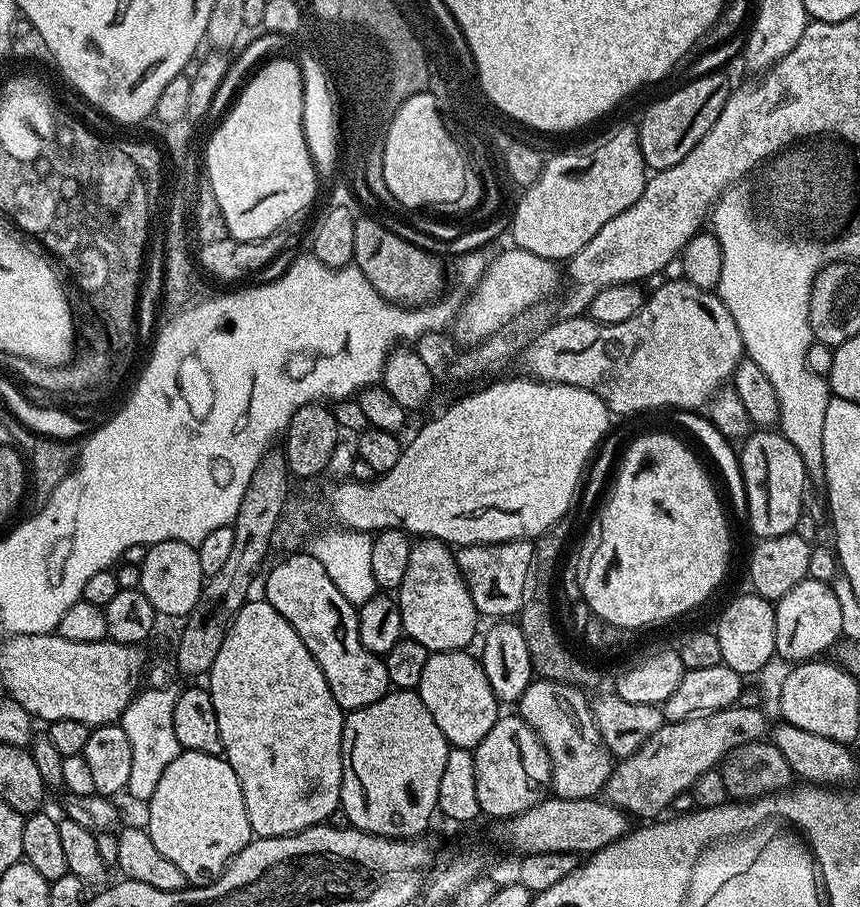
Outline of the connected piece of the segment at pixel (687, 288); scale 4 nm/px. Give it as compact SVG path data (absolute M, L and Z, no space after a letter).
M685 278L668 280L665 284L658 285L645 299L643 306L638 310L638 314L634 314L634 318L626 318L626 322L600 324L597 320L593 320L584 314L572 314L564 319L568 320L560 320L557 324L550 325L545 332L540 333L533 340L529 348L527 345L523 349L522 360L524 356L529 370L532 371L529 373L535 379L542 380L546 384L569 384L570 386L578 386L582 390L590 390L594 394L598 394L598 398L602 398L602 402L607 406L609 413L615 415L617 412L620 416L628 416L631 412L644 412L647 408L674 408L673 410L703 409L733 379L735 368L738 367L740 361L745 359L746 356L742 334L738 334L738 326L734 326L734 318L730 318L730 310L726 310L726 306L720 300L719 295L712 290L700 289Z

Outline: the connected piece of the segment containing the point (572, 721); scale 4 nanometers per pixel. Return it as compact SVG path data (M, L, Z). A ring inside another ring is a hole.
M533 679L526 686L522 698L518 702L518 714L540 737L544 750L552 759L552 788L557 797L562 800L591 800L603 793L614 767L612 751L606 746L602 734L596 725L593 705L588 704L583 691L572 688L568 684L559 684L549 680Z

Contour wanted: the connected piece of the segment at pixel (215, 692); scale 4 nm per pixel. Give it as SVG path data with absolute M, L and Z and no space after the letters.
M263 598L249 599L238 610L238 614L229 623L228 633L222 642L222 650L218 650L218 658L214 658L214 666L206 673L206 687L212 696L214 702L214 714L218 714L218 734L222 742L223 757L227 760L228 765L234 770L238 782L242 786L242 798L246 802L246 818L250 818L250 826L257 837L262 836L292 836L296 832L301 832L307 828L313 828L316 824L323 824L327 821L328 816L336 808L340 807L340 791L342 790L342 730L344 729L345 709L334 702L330 694L330 686L318 666L318 662L306 650L302 638L270 606L267 600Z

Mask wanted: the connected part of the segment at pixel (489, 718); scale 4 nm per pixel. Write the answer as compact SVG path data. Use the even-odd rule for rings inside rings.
M468 650L431 653L422 669L418 691L422 702L426 702L426 710L434 714L434 722L438 722L438 730L442 730L449 745L475 750L496 724L498 701L494 690L490 690L483 664L470 653Z

